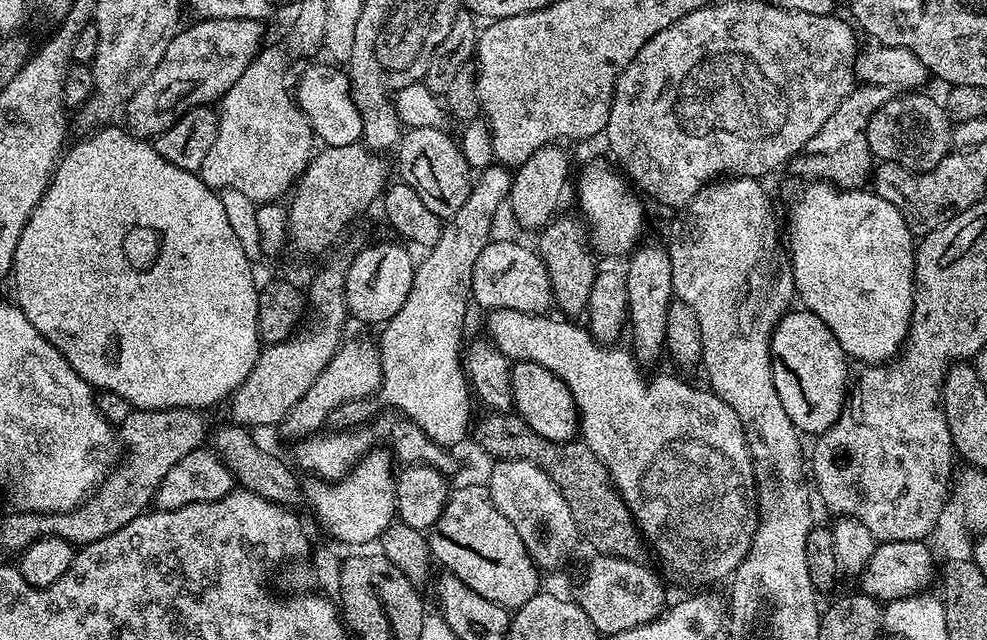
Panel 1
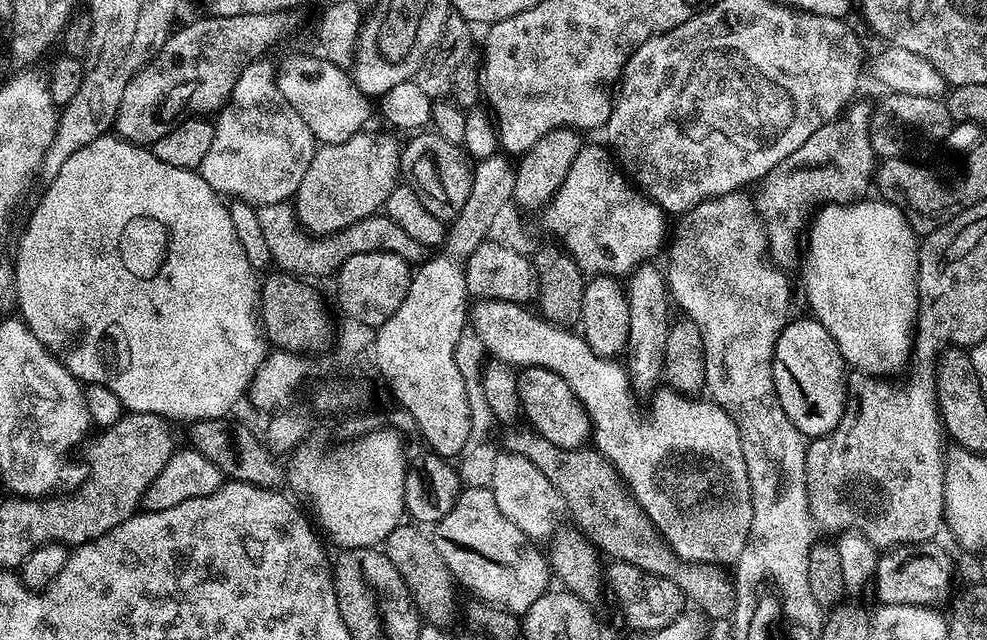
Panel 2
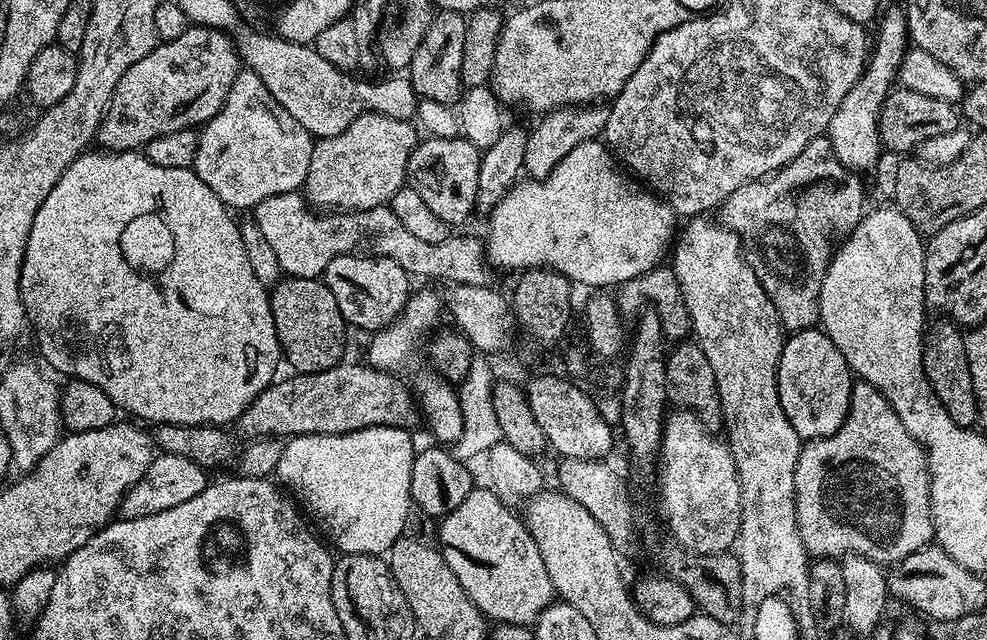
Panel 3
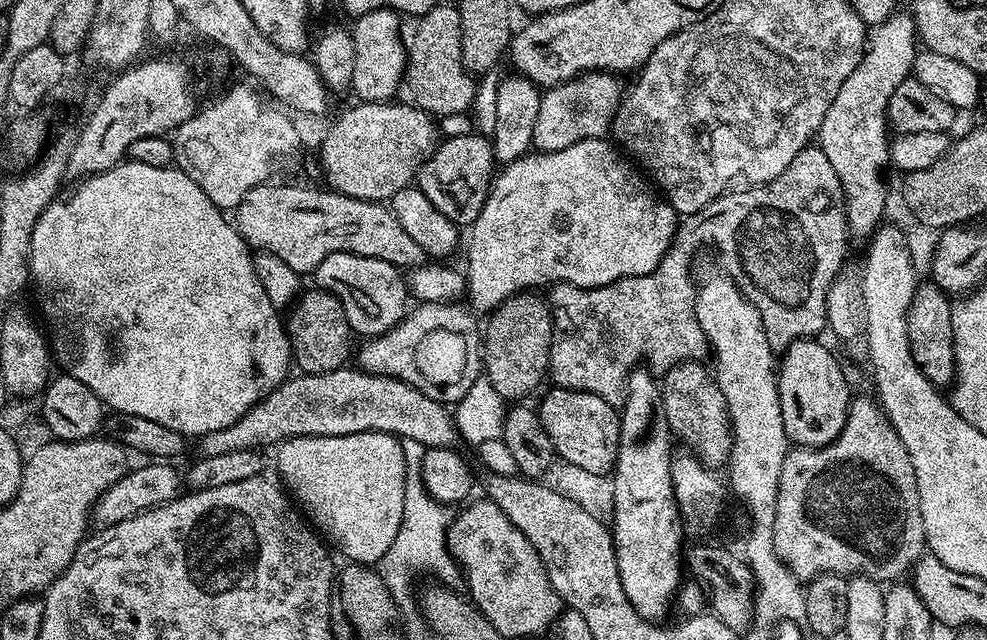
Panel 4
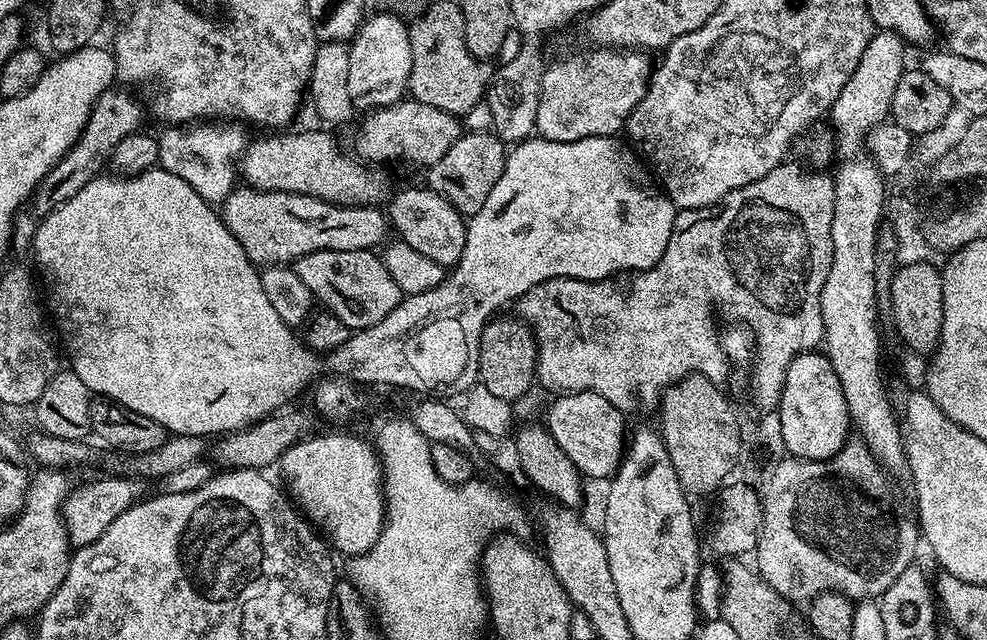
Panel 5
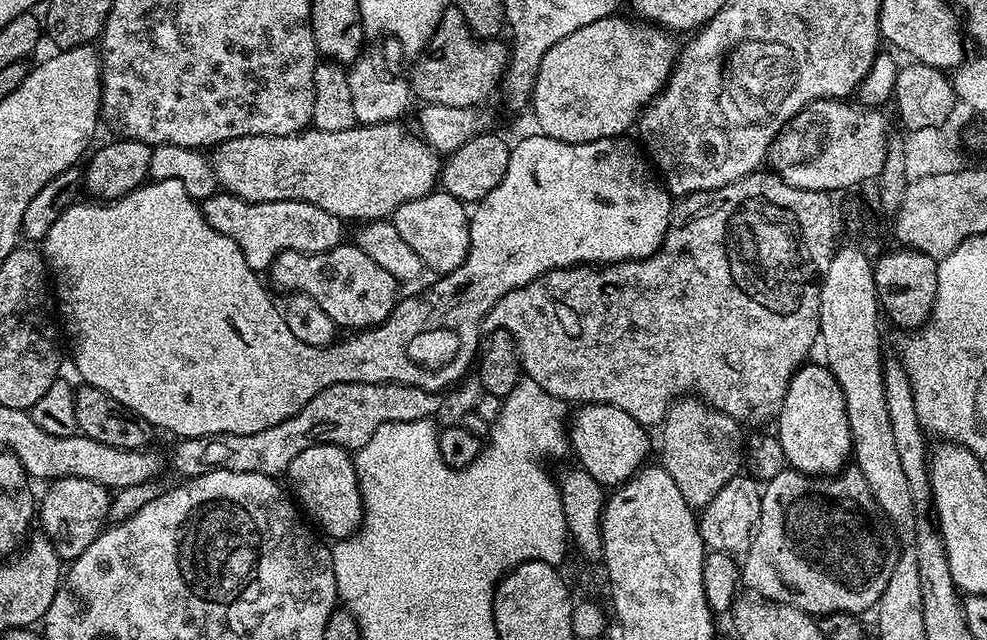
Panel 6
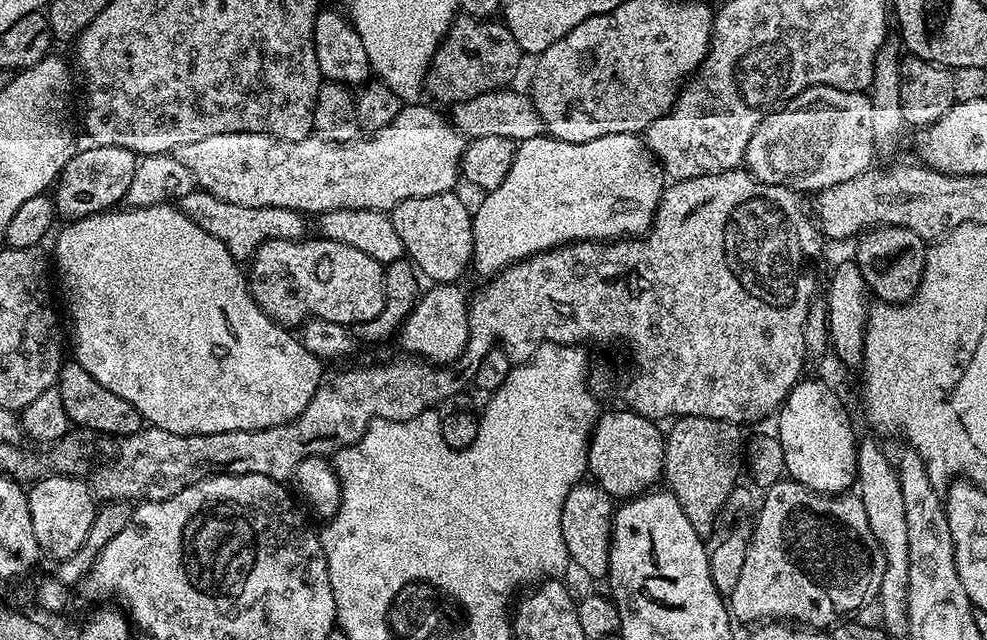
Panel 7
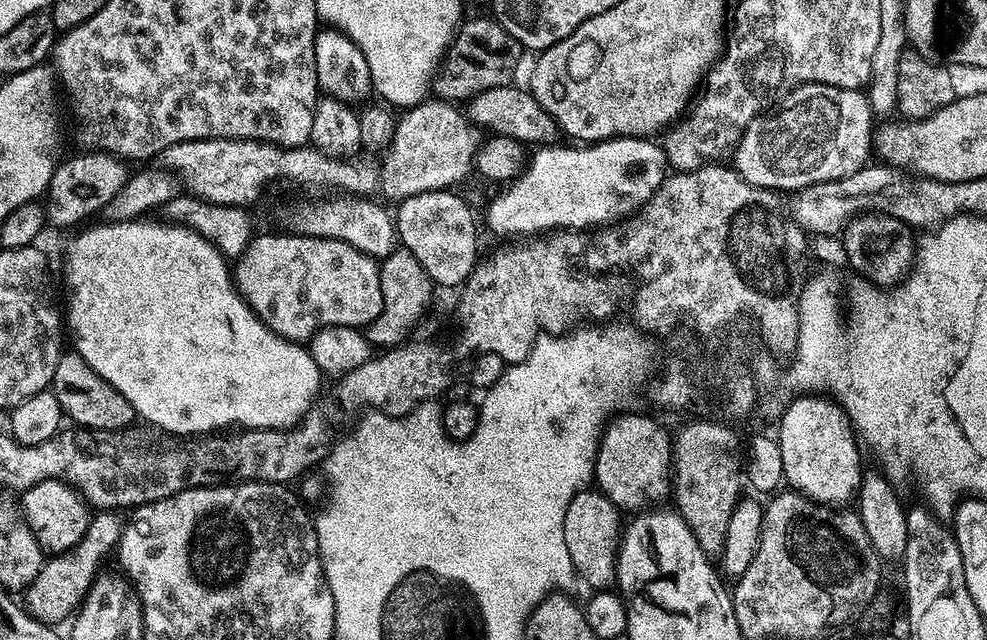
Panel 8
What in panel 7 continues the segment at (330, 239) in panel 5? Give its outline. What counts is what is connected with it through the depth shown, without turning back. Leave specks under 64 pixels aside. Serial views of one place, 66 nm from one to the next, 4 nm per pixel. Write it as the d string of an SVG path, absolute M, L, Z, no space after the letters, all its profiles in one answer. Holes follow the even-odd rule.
M193 190L181 195L178 208L187 214L194 226L202 226L210 238L218 238L226 250L238 262L251 261L252 255L268 240L302 240L305 217L293 208L247 208L234 206L234 202L222 202L222 198L214 198L214 194L203 190Z

